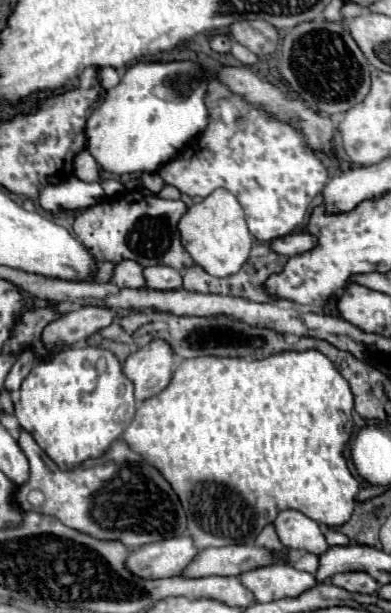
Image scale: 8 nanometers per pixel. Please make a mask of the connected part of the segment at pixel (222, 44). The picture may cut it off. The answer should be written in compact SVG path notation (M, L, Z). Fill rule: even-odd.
M215 34L215 36L211 36L209 44L211 44L211 48L213 48L215 52L229 52L229 50L231 50L231 40L229 40L225 34Z

